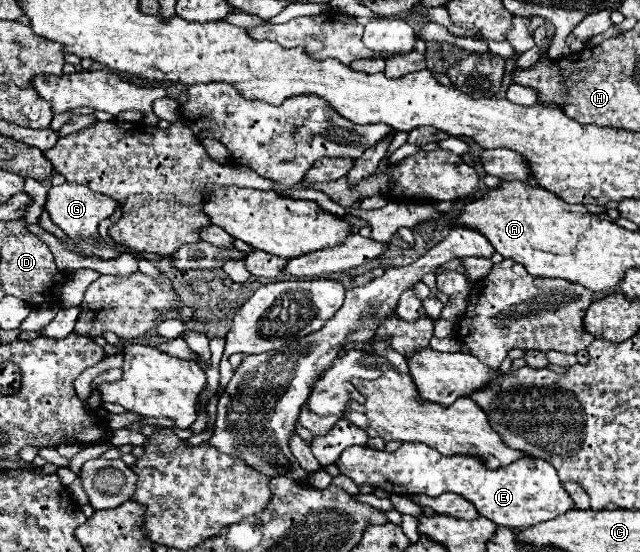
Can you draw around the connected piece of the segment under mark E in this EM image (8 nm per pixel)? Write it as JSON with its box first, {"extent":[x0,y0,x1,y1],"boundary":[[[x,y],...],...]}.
{"extent":[338,442,574,530],"boundary":[[[406,442],[394,452],[374,450],[368,446],[350,446],[338,458],[338,468],[342,474],[352,478],[358,486],[376,486],[390,494],[426,494],[440,496],[444,492],[454,492],[470,500],[480,516],[492,520],[498,526],[508,526],[512,530],[524,530],[528,526],[552,520],[566,510],[574,508],[568,498],[554,466],[542,458],[524,456],[510,466],[498,470],[486,468],[486,464],[472,454],[452,454],[444,456],[426,444]]]}

